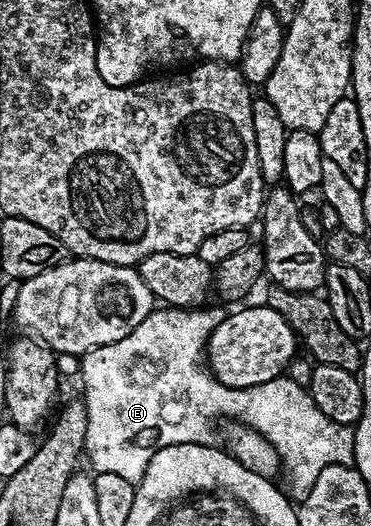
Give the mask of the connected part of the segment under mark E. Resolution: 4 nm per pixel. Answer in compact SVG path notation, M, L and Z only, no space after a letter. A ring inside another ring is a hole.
M216 305L209 309L207 306L194 309L156 307L145 318L145 322L125 334L125 338L83 353L81 396L87 401L89 414L86 459L91 459L95 472L118 474L120 478L136 485L145 474L145 466L149 466L154 449L174 444L211 444L211 423L218 416L231 416L227 418L234 418L254 432L260 432L271 443L273 450L277 450L282 475L287 475L286 491L292 501L301 502L309 494L313 482L317 482L317 474L321 474L325 466L354 465L354 427L333 422L333 418L325 418L325 414L317 410L317 402L313 402L310 391L297 386L297 382L287 379L286 375L248 388L230 388L221 383L204 367L208 339L227 315L226 309L221 308L222 305Z

